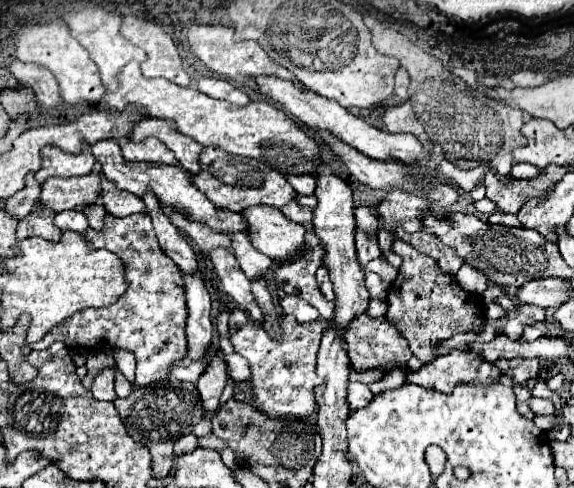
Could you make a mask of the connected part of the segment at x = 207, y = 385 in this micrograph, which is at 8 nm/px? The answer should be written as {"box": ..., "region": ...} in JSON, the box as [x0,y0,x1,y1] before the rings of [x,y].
{"box":[196,353,228,413],"region":[[[210,353],[210,371],[206,371],[206,375],[202,375],[202,379],[198,379],[196,387],[202,395],[202,405],[208,413],[214,413],[220,407],[220,395],[222,389],[228,381],[228,373],[226,373],[226,363],[224,359],[220,359],[220,355],[212,355]]]}

